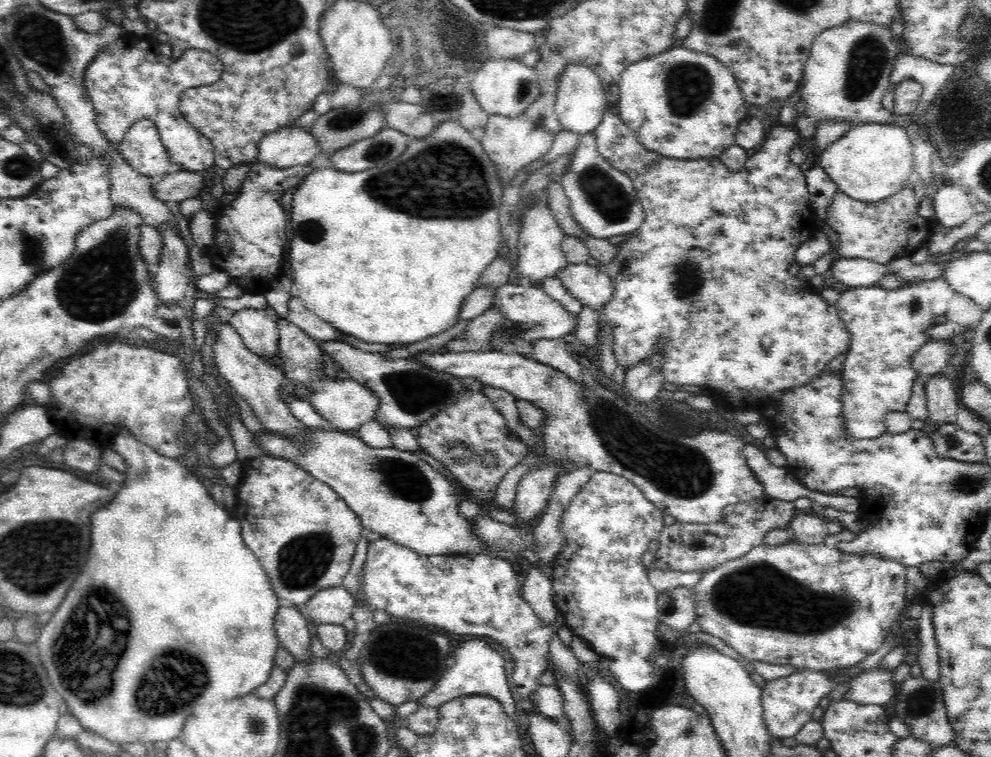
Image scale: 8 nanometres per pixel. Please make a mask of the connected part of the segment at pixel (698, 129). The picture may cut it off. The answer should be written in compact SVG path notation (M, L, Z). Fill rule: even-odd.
M684 46L668 48L630 64L616 85L620 89L620 99L614 108L616 115L630 127L638 143L667 158L720 159L722 152L735 144L738 125L748 114L742 91L728 68L717 58Z

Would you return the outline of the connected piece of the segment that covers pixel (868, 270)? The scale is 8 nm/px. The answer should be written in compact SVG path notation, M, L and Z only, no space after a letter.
M846 258L833 260L829 273L837 282L850 287L869 287L876 285L887 271L887 264L872 262L865 258Z

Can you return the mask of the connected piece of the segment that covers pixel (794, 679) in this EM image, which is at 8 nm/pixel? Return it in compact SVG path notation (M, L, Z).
M810 669L796 670L787 677L766 681L766 685L762 688L761 704L763 719L771 736L774 740L776 738L794 738L806 722L810 722L819 715L818 705L822 698L828 697L836 686L849 681L846 677L836 681L836 679L830 679L830 675L826 671Z

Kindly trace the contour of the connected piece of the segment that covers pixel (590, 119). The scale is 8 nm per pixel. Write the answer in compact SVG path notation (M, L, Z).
M574 62L574 64L566 66L565 72L559 79L557 102L555 103L555 113L559 118L562 129L580 135L596 130L596 127L602 121L603 115L608 110L613 109L606 100L607 92L603 85L598 79L598 75L589 66L581 64L581 62Z

